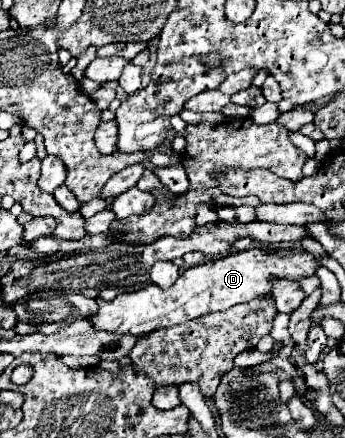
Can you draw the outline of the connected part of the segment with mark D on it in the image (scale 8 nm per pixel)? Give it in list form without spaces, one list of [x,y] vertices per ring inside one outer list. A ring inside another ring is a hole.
[[[259,248],[235,252],[225,258],[213,258],[199,266],[187,268],[167,290],[159,288],[157,284],[149,284],[137,292],[123,292],[111,302],[97,300],[99,312],[97,316],[93,316],[93,326],[109,332],[135,334],[135,336],[143,332],[153,332],[157,328],[183,324],[197,316],[217,310],[227,310],[239,302],[249,302],[253,298],[265,296],[271,290],[269,276],[299,280],[303,276],[315,274],[317,268],[319,264],[307,252],[295,252],[285,258],[277,254],[265,254]]]

